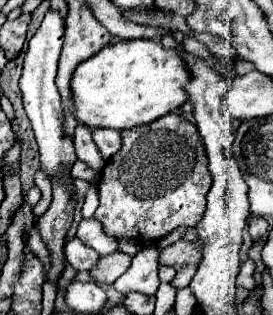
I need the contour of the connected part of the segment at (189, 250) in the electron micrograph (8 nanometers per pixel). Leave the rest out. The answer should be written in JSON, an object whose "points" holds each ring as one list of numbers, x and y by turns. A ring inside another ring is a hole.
{"points":[[178,241,174,245,168,245,160,249,160,265,172,265,178,275,171,281,172,285,182,289,188,287,192,281,192,275,196,273,196,267,202,259,200,255,202,243,188,243,188,241]]}

